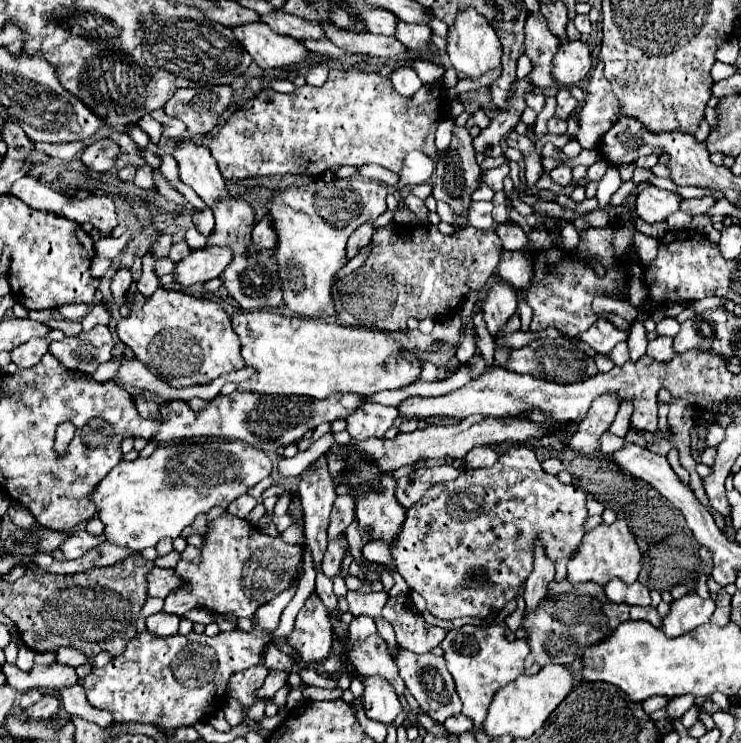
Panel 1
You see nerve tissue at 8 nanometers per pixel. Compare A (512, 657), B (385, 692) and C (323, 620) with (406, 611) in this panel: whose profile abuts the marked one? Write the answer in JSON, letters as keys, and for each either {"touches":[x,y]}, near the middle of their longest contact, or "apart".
{"A":{"touches":[443,638]},"B":"apart","C":"apart"}

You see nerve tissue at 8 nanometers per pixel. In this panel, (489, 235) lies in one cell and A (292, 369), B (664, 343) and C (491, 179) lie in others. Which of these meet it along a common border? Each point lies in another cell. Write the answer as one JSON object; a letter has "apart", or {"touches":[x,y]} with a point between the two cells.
{"A":{"touches":[363,327]},"B":"apart","C":"apart"}

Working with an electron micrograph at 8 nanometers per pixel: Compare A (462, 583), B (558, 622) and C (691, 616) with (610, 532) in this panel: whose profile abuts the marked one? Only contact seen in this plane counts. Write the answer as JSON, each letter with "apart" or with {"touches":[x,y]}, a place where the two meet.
{"A":{"touches":[579,548]},"B":{"touches":[586,580]},"C":"apart"}

